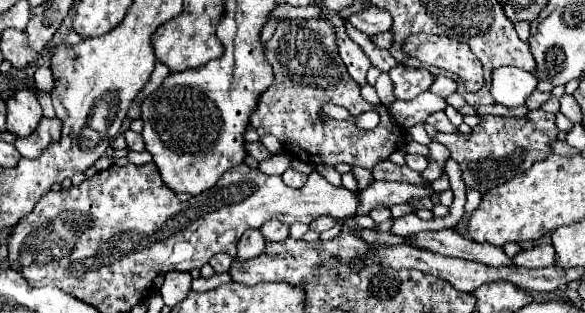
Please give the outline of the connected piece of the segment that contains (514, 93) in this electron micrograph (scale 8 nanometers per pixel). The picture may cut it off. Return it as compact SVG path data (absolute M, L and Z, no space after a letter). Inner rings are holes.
M499 67L491 75L491 97L505 107L525 105L525 99L535 91L537 77L517 67Z

